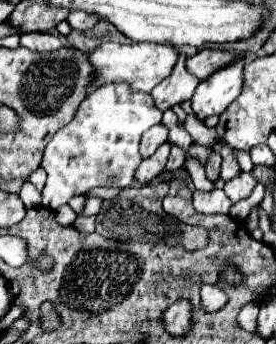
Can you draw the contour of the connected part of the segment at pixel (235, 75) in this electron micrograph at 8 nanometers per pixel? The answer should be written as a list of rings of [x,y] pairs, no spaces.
[[[238,57],[230,65],[214,71],[210,77],[200,81],[192,97],[192,109],[198,119],[220,115],[242,93],[244,63],[246,57]]]

